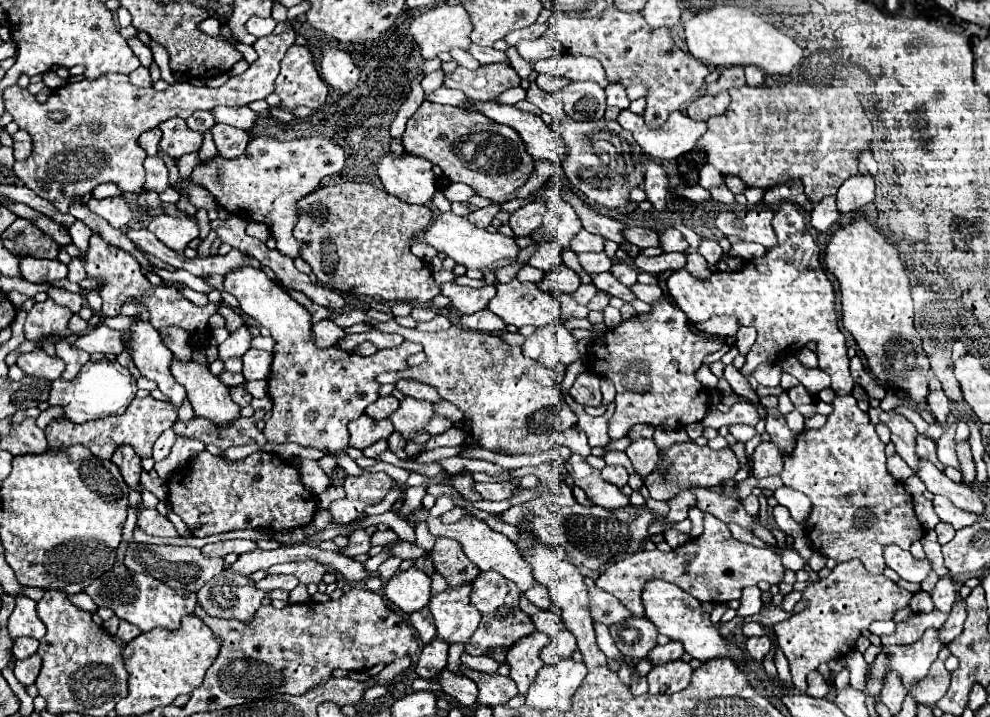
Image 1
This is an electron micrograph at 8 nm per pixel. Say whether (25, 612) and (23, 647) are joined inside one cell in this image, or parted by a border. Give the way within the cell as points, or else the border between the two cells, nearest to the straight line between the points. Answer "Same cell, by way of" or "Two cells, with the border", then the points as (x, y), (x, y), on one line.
Two cells, with the border (13, 641), (24, 636), (32, 637), (39, 641)

